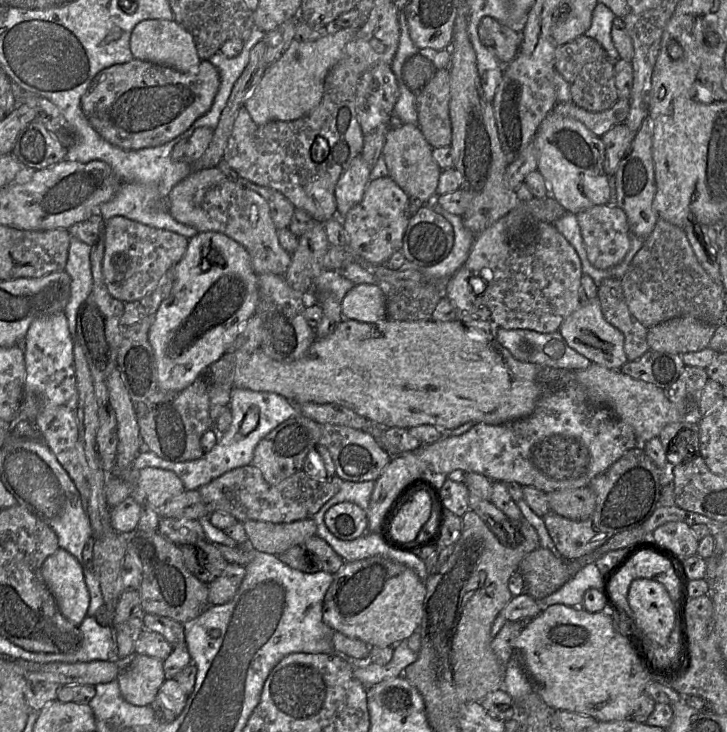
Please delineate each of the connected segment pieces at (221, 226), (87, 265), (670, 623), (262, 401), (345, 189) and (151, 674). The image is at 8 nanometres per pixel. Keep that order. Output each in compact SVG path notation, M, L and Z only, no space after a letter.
M217 167L193 170L184 180L176 184L167 197L168 212L178 222L193 227L198 233L218 232L236 241L245 248L257 275L271 273L283 276L288 270L291 255L279 244L277 229L271 218L269 206L258 193L230 180Z
M73 236L71 237L68 258L64 269L71 278L70 297L64 313L73 339L76 337L77 311L90 294L93 284L90 252L90 245Z
M636 579L628 591L632 615L653 645L668 647L675 633L675 607L666 588L653 580Z
M240 388L232 389L228 407L232 416L228 430L221 434L213 449L201 458L185 462L172 462L142 449L133 462L134 469L155 467L170 470L180 478L186 490L198 490L201 486L228 471L251 464L257 444L278 425L301 414L297 405L281 395Z
M361 155L356 156L335 186L337 216L343 218L346 213L359 203L369 183L372 168Z
M133 655L117 679L126 702L136 706L150 705L166 680L163 661L146 655Z

